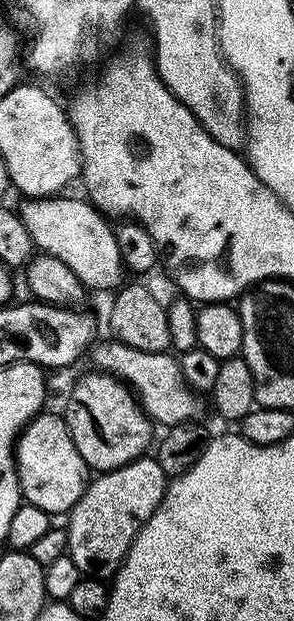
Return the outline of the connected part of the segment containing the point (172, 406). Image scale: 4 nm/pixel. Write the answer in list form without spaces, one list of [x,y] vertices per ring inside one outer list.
[[[106,339],[106,343],[98,342],[92,348],[91,359],[93,355],[93,363],[97,366],[94,368],[121,380],[137,396],[137,402],[154,424],[165,423],[166,428],[171,428],[177,423],[188,423],[198,418],[197,414],[201,411],[201,403],[197,400],[200,399],[198,392],[183,377],[183,369],[176,354],[131,349],[131,345],[123,345],[118,339]]]

